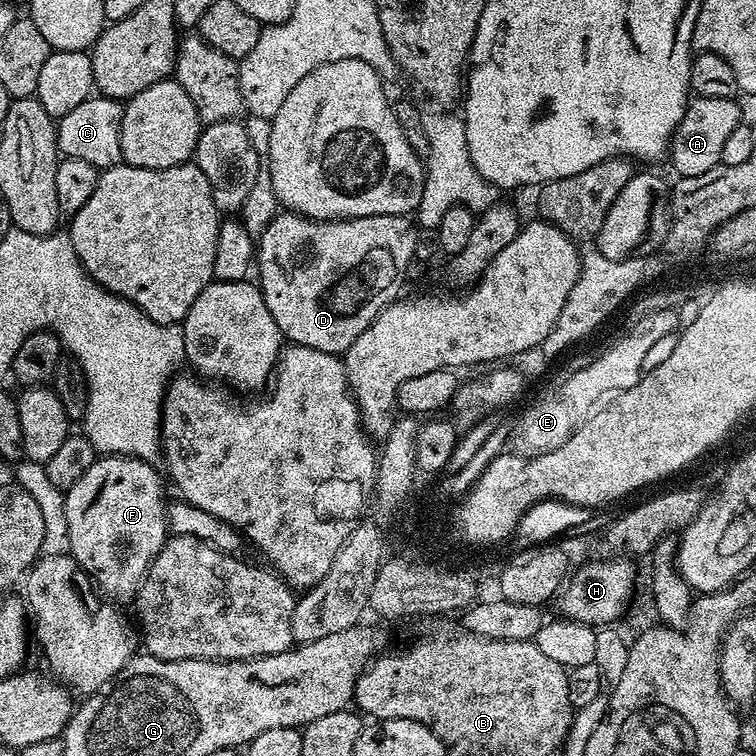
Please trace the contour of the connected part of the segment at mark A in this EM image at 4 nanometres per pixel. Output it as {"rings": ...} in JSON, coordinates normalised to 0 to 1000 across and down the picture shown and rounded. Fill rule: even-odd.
{"rings":[[[921,127],[911,131],[910,144],[902,151],[881,202],[882,210],[889,210],[889,222],[896,234],[934,230],[934,225],[944,225],[952,216],[963,180],[981,163],[979,143],[974,136],[966,128]]]}

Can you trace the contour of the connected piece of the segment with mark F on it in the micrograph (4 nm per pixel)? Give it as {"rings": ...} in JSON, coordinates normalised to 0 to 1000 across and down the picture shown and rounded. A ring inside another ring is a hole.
{"rings":[[[138,601],[83,652],[89,729],[104,751],[122,763],[126,776],[159,802],[179,795],[201,739],[225,708],[217,640],[201,618],[181,603]]]}

